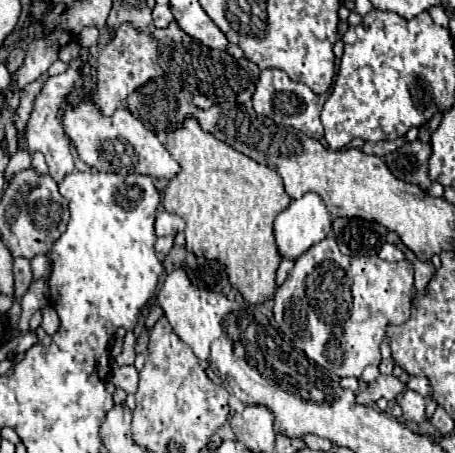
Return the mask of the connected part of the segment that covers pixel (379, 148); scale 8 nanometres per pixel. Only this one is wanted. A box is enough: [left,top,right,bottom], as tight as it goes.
[361,138,405,156]

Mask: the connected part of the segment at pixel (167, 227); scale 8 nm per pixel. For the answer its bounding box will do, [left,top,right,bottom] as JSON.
[155,210,185,236]

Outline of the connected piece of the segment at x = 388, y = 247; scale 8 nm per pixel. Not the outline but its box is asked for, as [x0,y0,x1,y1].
[379,244,405,261]

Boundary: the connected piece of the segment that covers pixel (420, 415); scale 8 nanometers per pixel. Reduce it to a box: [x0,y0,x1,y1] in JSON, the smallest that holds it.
[399,390,425,424]

